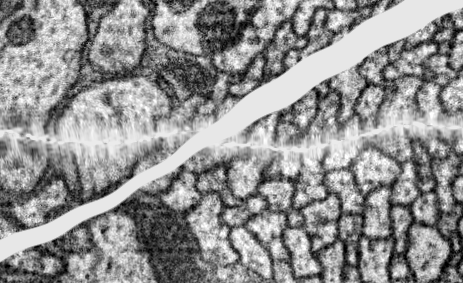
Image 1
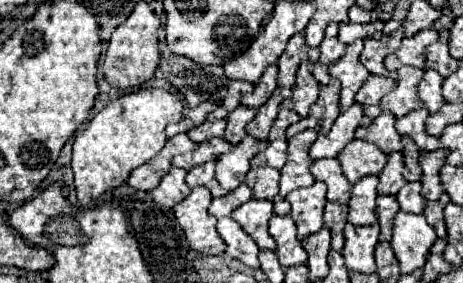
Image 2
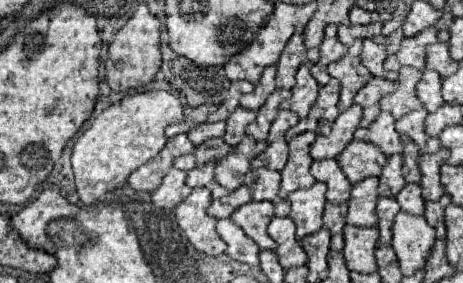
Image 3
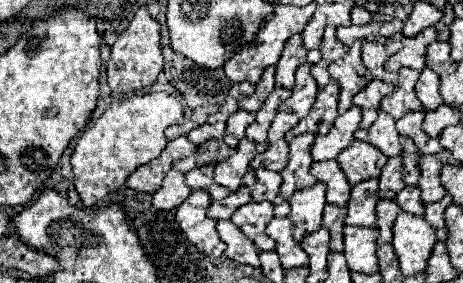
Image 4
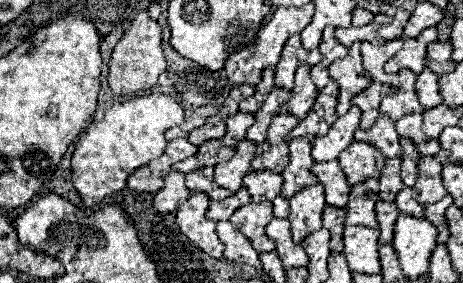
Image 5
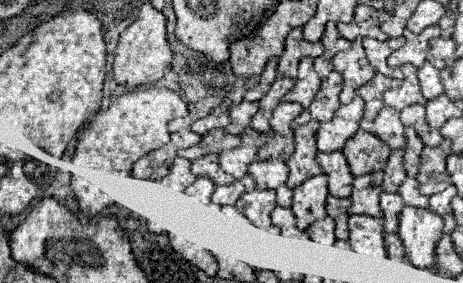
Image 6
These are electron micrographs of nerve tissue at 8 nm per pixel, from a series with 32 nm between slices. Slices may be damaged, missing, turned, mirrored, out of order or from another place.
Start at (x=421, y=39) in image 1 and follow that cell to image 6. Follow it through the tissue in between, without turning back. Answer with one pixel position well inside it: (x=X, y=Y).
(x=429, y=12)

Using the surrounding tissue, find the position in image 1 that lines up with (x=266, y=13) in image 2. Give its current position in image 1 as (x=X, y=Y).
(x=253, y=3)

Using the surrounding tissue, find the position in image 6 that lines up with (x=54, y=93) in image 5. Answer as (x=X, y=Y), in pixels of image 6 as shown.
(x=59, y=78)

